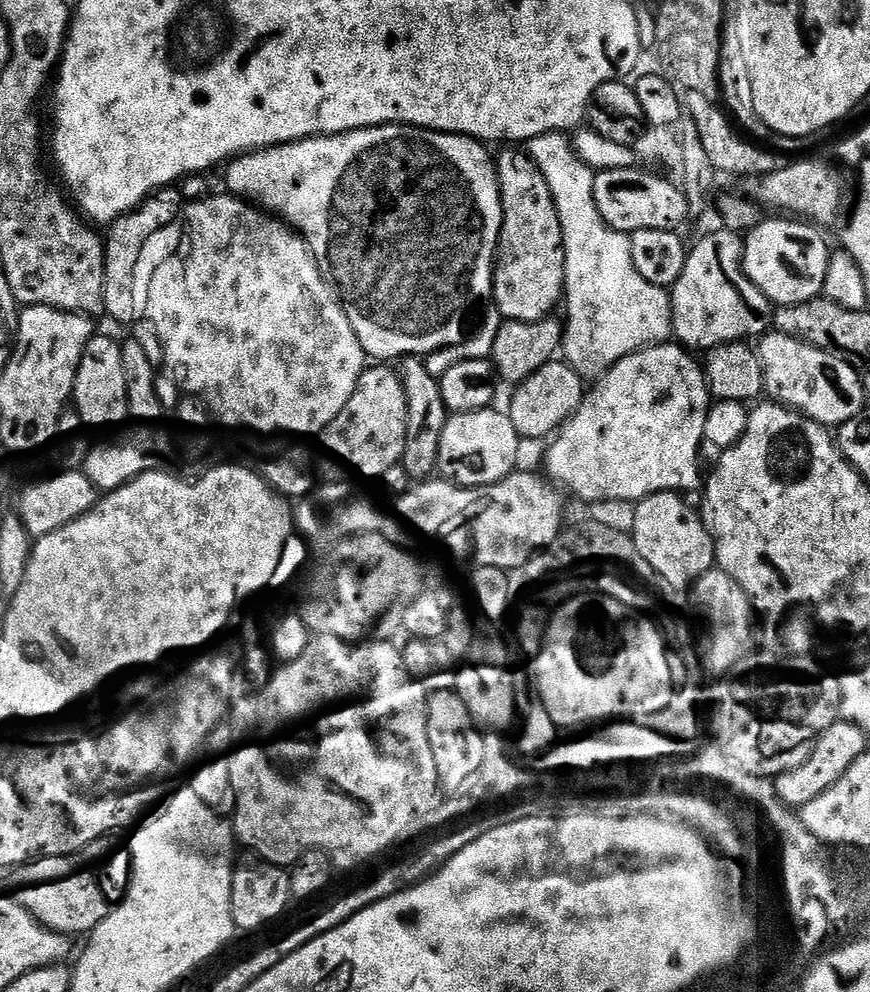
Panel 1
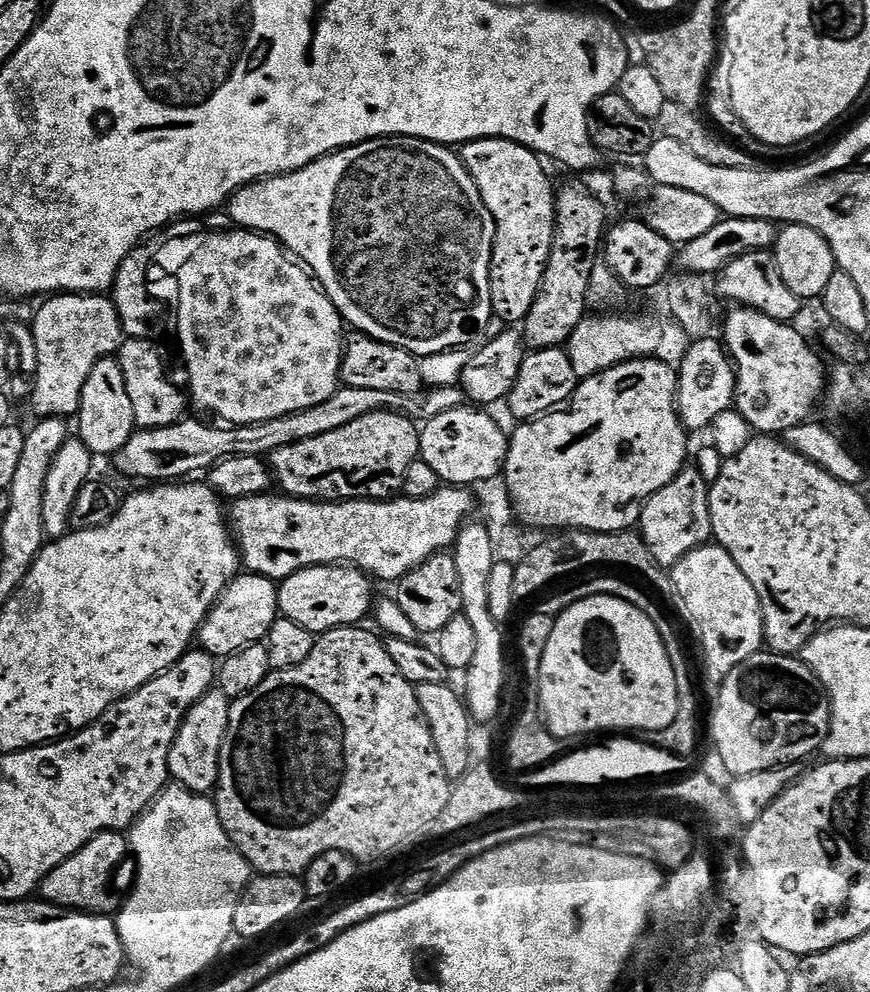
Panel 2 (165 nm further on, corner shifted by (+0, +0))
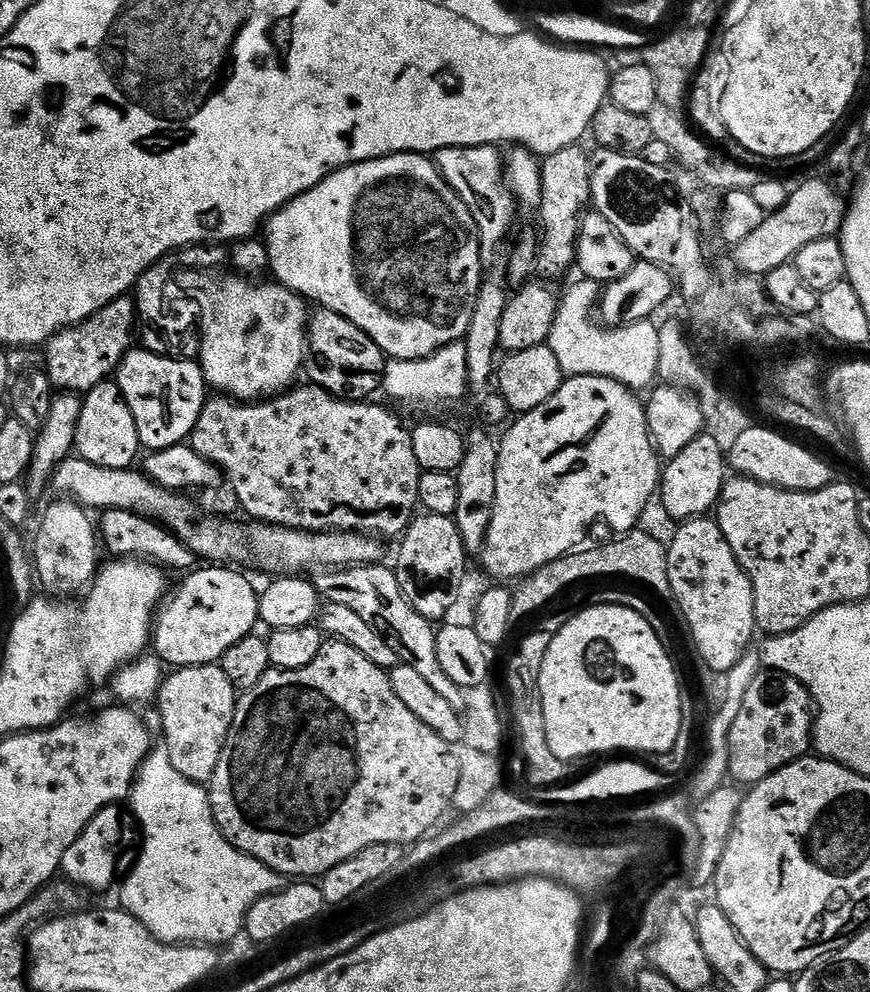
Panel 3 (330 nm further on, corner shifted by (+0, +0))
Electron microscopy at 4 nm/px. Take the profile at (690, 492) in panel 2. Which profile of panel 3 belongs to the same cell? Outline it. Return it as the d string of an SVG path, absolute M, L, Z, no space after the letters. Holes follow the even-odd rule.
M701 434L672 460L663 465L658 489L658 504L675 522L697 520L699 516L708 516L720 502L725 480L730 476L730 464L726 452L709 434Z

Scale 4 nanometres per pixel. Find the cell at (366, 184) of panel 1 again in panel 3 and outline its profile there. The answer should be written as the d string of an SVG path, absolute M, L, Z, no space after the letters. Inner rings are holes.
M399 152L393 156L383 156L377 160L367 160L361 164L333 170L322 182L318 182L318 186L306 190L268 217L262 240L267 245L271 269L279 283L304 297L305 301L334 310L334 314L342 314L342 318L354 322L358 330L365 332L384 351L385 357L393 360L423 360L425 356L433 356L448 344L463 341L464 335L468 333L470 318L474 318L474 302L478 298L482 283L478 220L470 205L446 182L446 178L436 166L435 159L427 155L419 152Z

